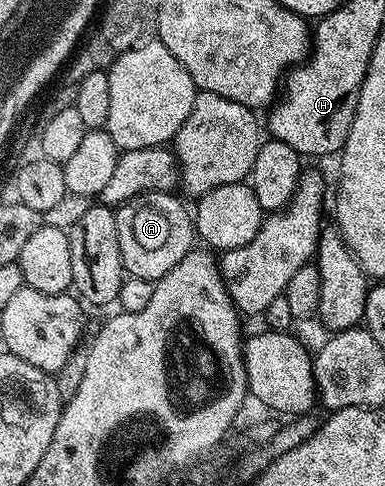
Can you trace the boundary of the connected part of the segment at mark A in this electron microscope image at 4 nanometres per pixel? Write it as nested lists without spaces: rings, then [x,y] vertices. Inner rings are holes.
[[[174,192],[142,193],[115,209],[121,259],[130,276],[157,282],[173,271],[173,267],[177,267],[196,244],[192,214],[175,196]]]

